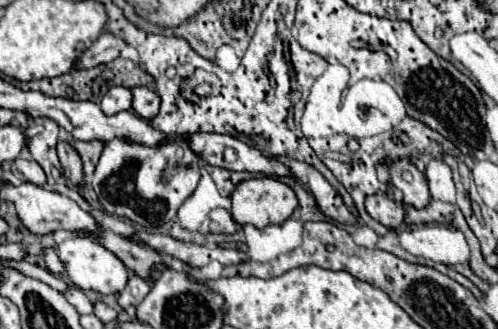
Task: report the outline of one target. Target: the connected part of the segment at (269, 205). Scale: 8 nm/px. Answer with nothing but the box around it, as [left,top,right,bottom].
[229,178,297,228]

